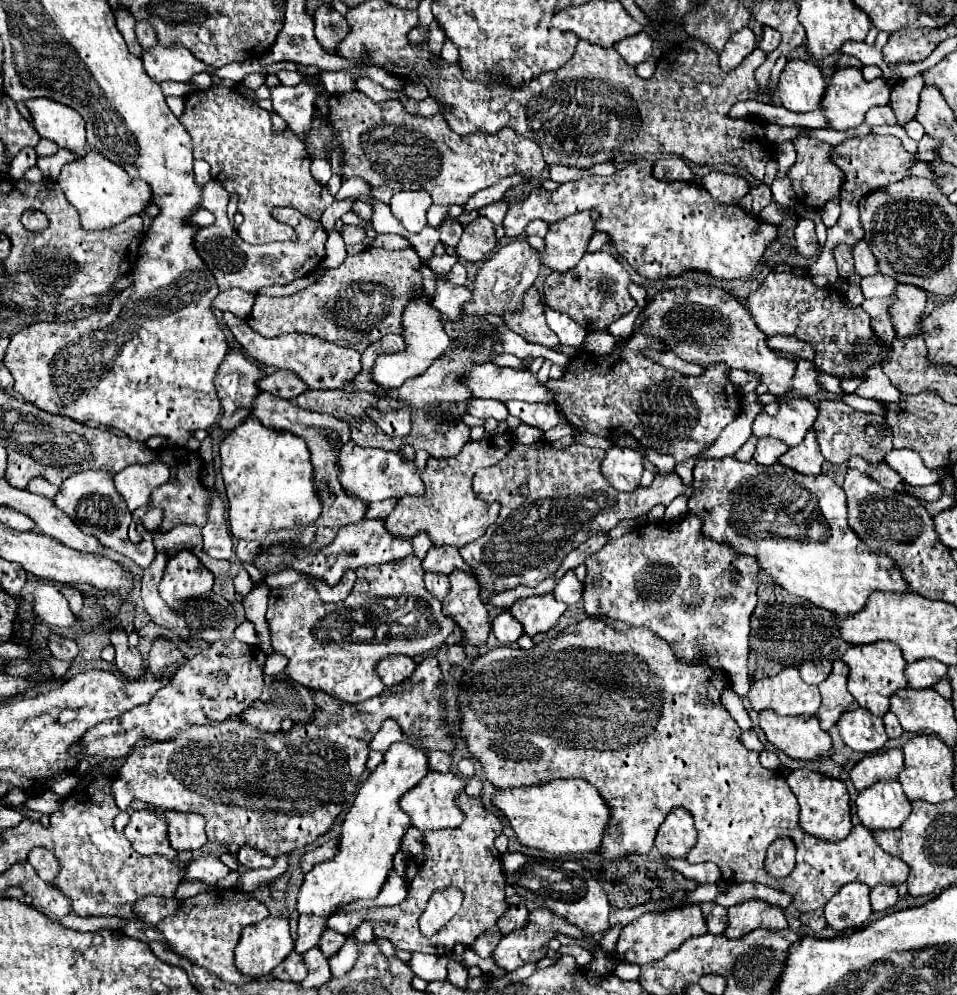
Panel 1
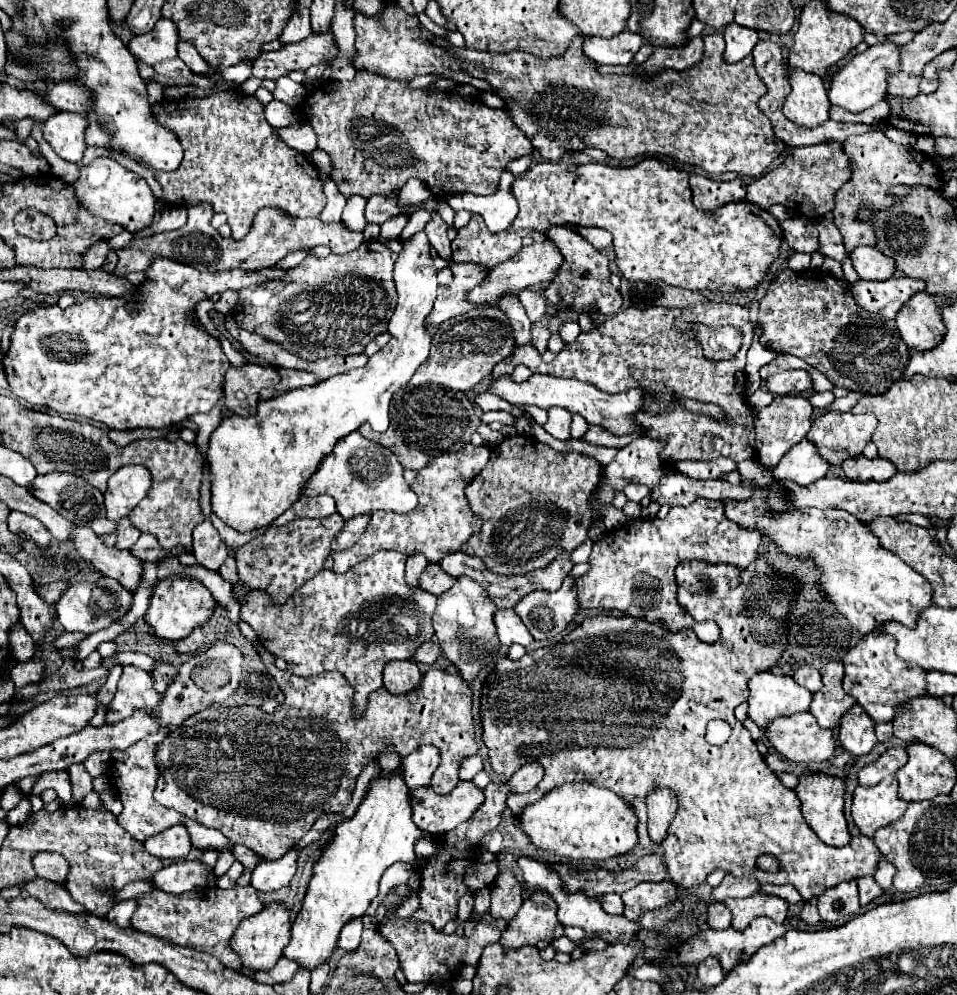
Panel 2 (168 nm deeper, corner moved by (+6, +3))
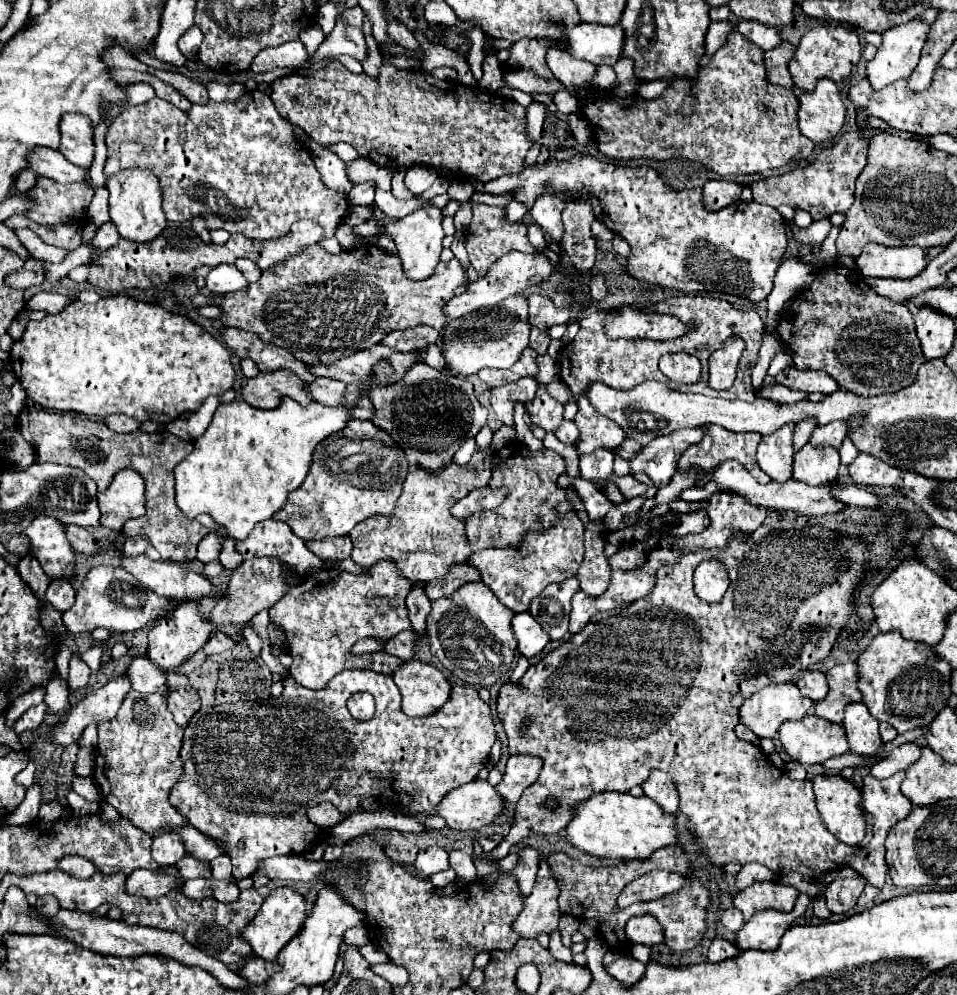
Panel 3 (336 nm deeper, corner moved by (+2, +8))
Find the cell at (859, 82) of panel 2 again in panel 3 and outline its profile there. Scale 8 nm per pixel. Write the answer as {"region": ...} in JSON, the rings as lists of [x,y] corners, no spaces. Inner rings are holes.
{"region":[[[917,18],[917,20],[909,20],[909,24],[895,26],[883,34],[883,46],[879,48],[877,56],[867,64],[867,78],[869,78],[873,90],[881,90],[899,78],[907,78],[917,68],[919,54],[927,40],[929,28],[931,28],[929,24],[925,24],[921,18]]]}

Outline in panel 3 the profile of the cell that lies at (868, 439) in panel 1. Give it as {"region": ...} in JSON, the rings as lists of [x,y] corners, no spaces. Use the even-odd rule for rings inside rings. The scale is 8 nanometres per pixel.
{"region":[[[831,422],[831,424],[825,424],[825,426],[817,426],[811,434],[811,440],[809,444],[813,446],[833,446],[833,448],[839,448],[841,446],[841,440],[847,436],[847,428],[845,424],[841,422]]]}

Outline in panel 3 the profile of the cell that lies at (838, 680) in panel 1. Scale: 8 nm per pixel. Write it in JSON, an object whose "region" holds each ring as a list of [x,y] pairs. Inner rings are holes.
{"region":[[[857,662],[837,664],[825,676],[827,676],[827,684],[829,684],[829,694],[825,696],[825,700],[815,704],[815,714],[829,722],[841,724],[843,708],[849,702],[863,700],[859,688],[857,688],[857,682],[859,682]]]}

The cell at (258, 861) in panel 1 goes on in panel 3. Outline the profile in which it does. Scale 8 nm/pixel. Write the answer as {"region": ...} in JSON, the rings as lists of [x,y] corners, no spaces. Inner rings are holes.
{"region":[[[131,690],[123,700],[117,718],[99,724],[93,780],[97,782],[103,800],[145,832],[153,834],[163,826],[187,824],[187,820],[169,804],[169,792],[183,770],[179,758],[181,740],[183,730],[177,728],[167,710],[167,698],[159,694],[139,694]]]}

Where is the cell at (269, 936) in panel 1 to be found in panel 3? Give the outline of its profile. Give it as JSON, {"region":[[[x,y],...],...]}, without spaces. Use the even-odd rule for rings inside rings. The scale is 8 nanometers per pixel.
{"region":[[[277,888],[277,890],[271,890],[271,894],[265,898],[261,910],[253,918],[253,922],[243,930],[243,938],[249,940],[255,956],[259,956],[263,960],[275,960],[277,954],[281,952],[281,948],[301,930],[305,918],[307,918],[305,898],[299,892],[295,892],[293,888]]]}

